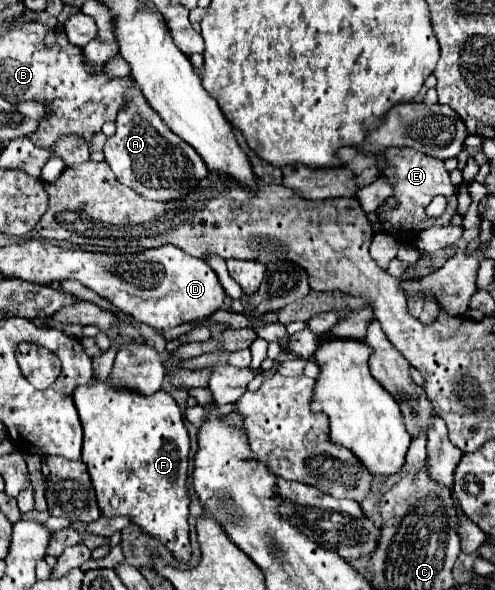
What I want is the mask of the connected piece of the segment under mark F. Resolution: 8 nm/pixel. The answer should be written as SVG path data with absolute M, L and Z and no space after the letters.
M93 377L89 385L79 385L73 391L73 401L83 425L83 463L89 469L91 483L97 493L101 515L125 515L145 533L157 537L169 547L177 561L189 561L189 493L187 493L187 461L189 461L189 435L183 415L171 393L159 389L153 395L139 395L135 389L117 387L109 379Z

